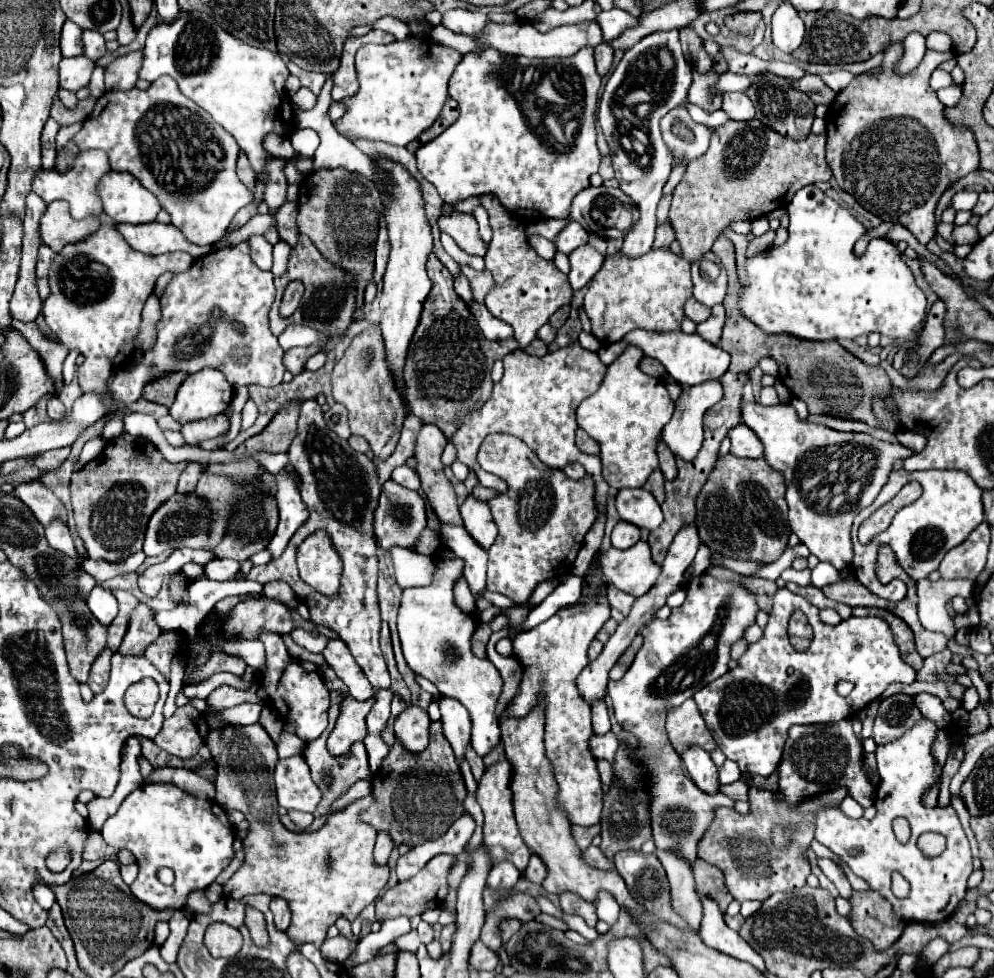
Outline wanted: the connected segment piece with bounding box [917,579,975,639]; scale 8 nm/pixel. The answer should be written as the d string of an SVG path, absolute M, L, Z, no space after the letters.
M921 579L921 581L917 581L921 625L929 631L945 633L947 639L953 639L955 627L953 627L953 619L949 617L945 607L957 595L961 595L963 599L973 597L973 587L975 587L975 583L967 581L967 579L953 579L953 581Z

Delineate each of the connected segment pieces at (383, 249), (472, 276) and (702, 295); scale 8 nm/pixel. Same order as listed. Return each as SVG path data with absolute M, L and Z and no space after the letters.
M381 225L379 237L377 237L377 245L375 245L375 273L373 273L373 281L375 283L381 283L381 279L383 279L383 269L385 269L385 263L387 263L387 253L389 253L387 227Z
M459 265L459 269L461 269L461 275L469 281L469 285L471 285L471 293L473 293L473 299L477 301L477 303L481 303L483 301L483 297L487 295L487 291L493 287L493 281L491 281L491 273L489 271L475 271L475 269L471 269L469 265Z
M699 261L691 263L691 277L693 277L693 297L707 307L713 307L723 301L727 291L727 273L721 269L715 281L705 281L699 271Z

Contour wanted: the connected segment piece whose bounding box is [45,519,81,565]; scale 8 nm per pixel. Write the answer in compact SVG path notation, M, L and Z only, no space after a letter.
M53 519L47 527L45 527L45 537L49 541L49 545L61 553L65 553L67 557L71 557L77 565L79 565L79 559L81 555L77 553L77 547L73 543L73 537L71 537L71 531L67 527L65 521L61 519Z

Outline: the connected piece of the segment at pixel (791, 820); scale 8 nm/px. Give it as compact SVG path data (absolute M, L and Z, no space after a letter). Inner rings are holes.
M751 787L748 792L749 815L739 815L735 809L729 809L729 807L717 807L713 821L709 823L703 837L699 839L697 857L723 871L725 885L737 901L747 901L747 899L765 901L777 891L801 889L805 885L805 879L811 875L811 867L805 857L805 851L813 841L815 809L825 801L841 803L843 797L847 797L847 791L835 789L829 793L805 799L797 805L789 805L779 793ZM775 825L797 827L797 839L793 839L789 847L777 849L771 841L771 831Z

